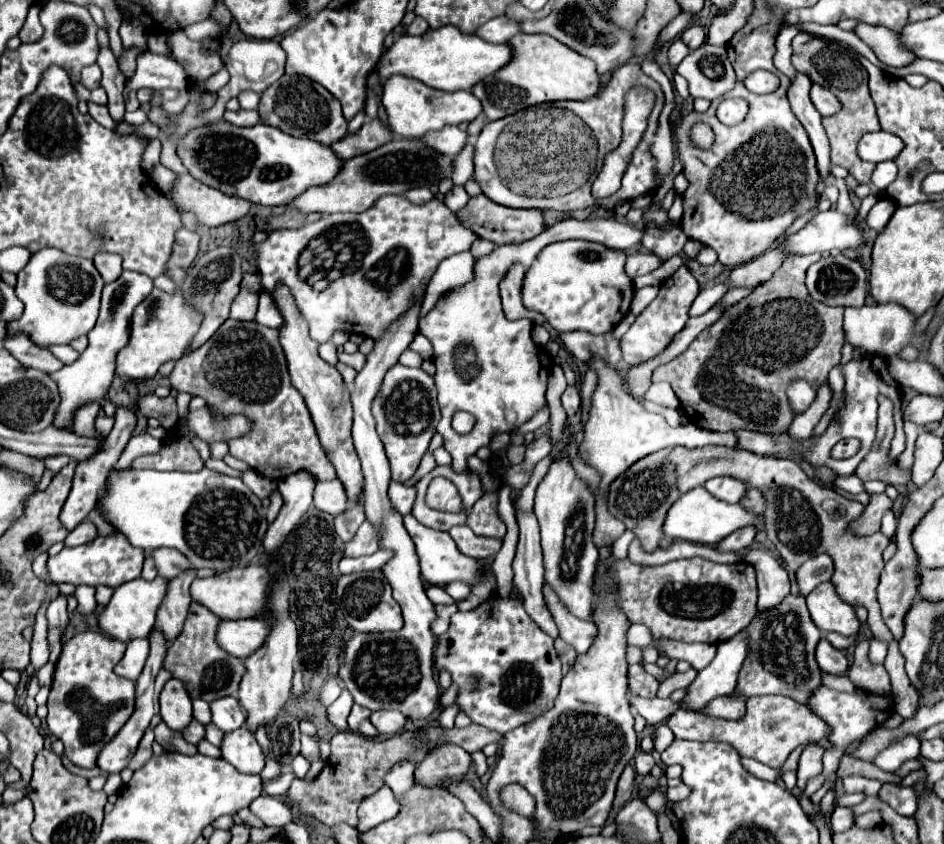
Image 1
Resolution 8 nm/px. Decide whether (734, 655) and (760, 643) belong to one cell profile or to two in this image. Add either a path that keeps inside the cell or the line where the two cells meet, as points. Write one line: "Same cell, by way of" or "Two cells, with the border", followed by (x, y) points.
Two cells, with the border (735, 693), (740, 671), (744, 663), (747, 662), (749, 655), (751, 632), (749, 632), (748, 627)

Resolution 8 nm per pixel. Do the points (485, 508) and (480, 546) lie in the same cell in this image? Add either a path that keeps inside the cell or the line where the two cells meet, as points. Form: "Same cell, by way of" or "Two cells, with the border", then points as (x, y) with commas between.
Two cells, with the border (467, 526), (470, 527), (470, 529), (474, 533), (476, 533), (476, 535), (503, 539)

